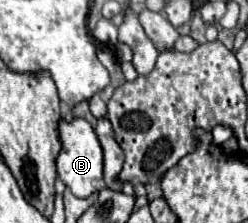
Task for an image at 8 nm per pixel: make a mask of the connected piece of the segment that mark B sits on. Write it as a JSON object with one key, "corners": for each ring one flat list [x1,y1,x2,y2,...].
{"corners":[[73,118,71,122,59,120,59,140,61,140,61,150,55,160,57,174,75,196,87,198,95,190,95,182,103,178,103,152,97,134,85,118]]}

